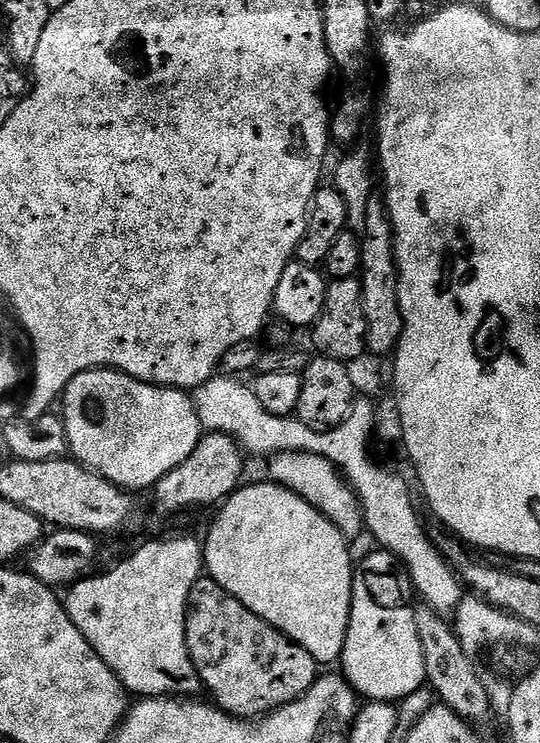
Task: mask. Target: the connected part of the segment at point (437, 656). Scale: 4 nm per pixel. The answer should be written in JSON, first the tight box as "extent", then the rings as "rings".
{"extent":[416,606,493,726],"rings":[[[427,606],[416,608],[416,625],[418,642],[422,642],[422,658],[426,662],[424,675],[427,687],[437,692],[439,703],[447,705],[458,718],[473,726],[481,726],[493,719],[490,697],[484,685],[485,677],[476,673],[473,657],[463,650],[456,629],[445,617],[439,616],[434,609]]]}

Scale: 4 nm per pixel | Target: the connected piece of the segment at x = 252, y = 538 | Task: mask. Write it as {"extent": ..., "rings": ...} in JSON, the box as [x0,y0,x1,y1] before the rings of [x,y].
{"extent":[202,483,354,666],"rings":[[[245,483],[237,488],[223,504],[219,505],[217,512],[220,513],[217,514],[216,521],[213,522],[212,529],[208,532],[208,541],[205,539],[202,544],[204,567],[207,575],[220,583],[231,596],[238,598],[238,602],[242,602],[242,606],[246,606],[254,614],[258,614],[258,618],[270,622],[270,626],[278,629],[283,636],[289,636],[294,642],[298,642],[306,650],[310,650],[310,654],[314,654],[317,665],[324,666],[324,664],[332,663],[335,665],[344,652],[344,643],[346,642],[348,623],[350,622],[350,610],[352,609],[352,573],[354,571],[354,563],[348,553],[349,541],[340,533],[338,526],[334,526],[334,522],[330,522],[330,518],[326,518],[321,512],[314,510],[314,506],[310,506],[310,502],[298,498],[298,494],[286,490],[280,484],[263,483]]]}

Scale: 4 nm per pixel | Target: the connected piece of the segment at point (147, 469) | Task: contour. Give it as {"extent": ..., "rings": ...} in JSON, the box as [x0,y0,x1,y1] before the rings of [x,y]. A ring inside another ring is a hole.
{"extent":[62,368,202,494],"rings":[[[91,368],[89,372],[80,372],[78,378],[74,378],[66,386],[62,397],[63,404],[62,419],[68,441],[67,451],[70,453],[71,459],[75,460],[77,464],[83,464],[84,467],[91,468],[99,476],[105,476],[112,484],[117,484],[119,488],[123,488],[132,494],[137,494],[136,492],[142,491],[143,488],[155,489],[156,484],[162,478],[166,478],[166,474],[170,474],[170,470],[182,466],[182,462],[186,462],[186,458],[190,458],[190,454],[194,454],[194,446],[198,446],[202,435],[196,408],[192,405],[192,397],[187,391],[147,384],[141,380],[135,380],[124,372],[113,372],[111,368]]]}

